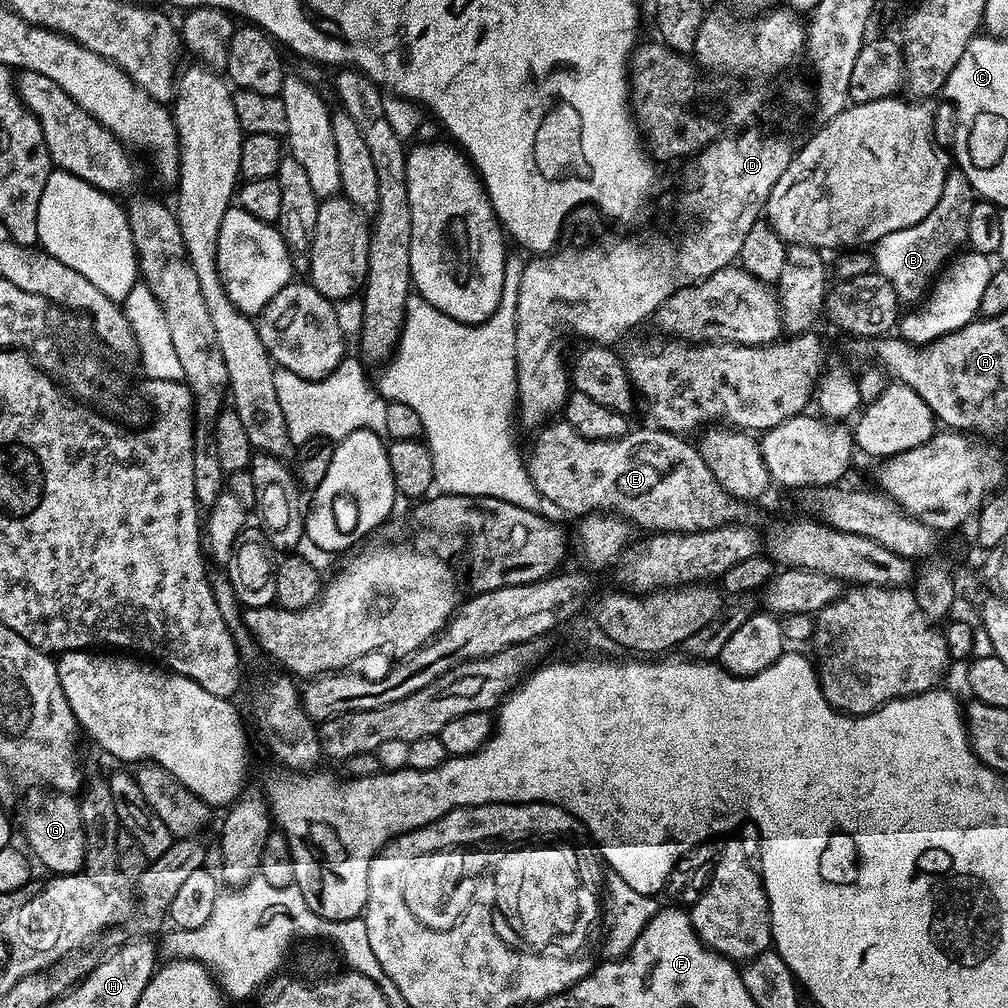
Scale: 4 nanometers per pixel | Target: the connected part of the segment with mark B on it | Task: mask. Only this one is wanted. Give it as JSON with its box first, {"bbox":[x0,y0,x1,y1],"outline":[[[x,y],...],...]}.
{"bbox":[875,171,974,305],"outline":[[[949,171],[942,198],[938,198],[938,206],[934,206],[934,210],[930,210],[930,214],[926,214],[922,222],[906,230],[886,234],[886,238],[876,241],[875,271],[880,272],[892,283],[901,305],[919,305],[939,277],[942,265],[951,261],[965,247],[968,239],[968,219],[973,203],[974,193],[963,172]]]}

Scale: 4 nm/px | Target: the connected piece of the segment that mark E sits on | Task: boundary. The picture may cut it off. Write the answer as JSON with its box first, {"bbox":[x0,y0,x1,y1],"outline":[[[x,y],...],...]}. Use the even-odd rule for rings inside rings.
{"bbox":[526,422,741,533],"outline":[[[548,422],[543,425],[544,429],[536,436],[536,441],[532,444],[532,453],[526,456],[526,465],[529,478],[533,485],[540,493],[545,501],[548,500],[556,508],[561,508],[564,512],[569,512],[575,518],[583,518],[590,512],[607,512],[615,514],[633,525],[636,524],[640,528],[648,528],[649,533],[653,532],[701,532],[702,530],[710,530],[717,528],[723,524],[733,523],[737,519],[736,516],[740,512],[741,505],[737,503],[734,497],[716,481],[710,467],[703,461],[701,449],[694,443],[687,444],[683,435],[674,432],[665,432],[655,426],[647,426],[648,428],[640,428],[629,431],[627,436],[618,438],[617,440],[587,440],[582,434],[578,434],[567,422],[559,422],[560,424],[552,424],[556,422]]]}

